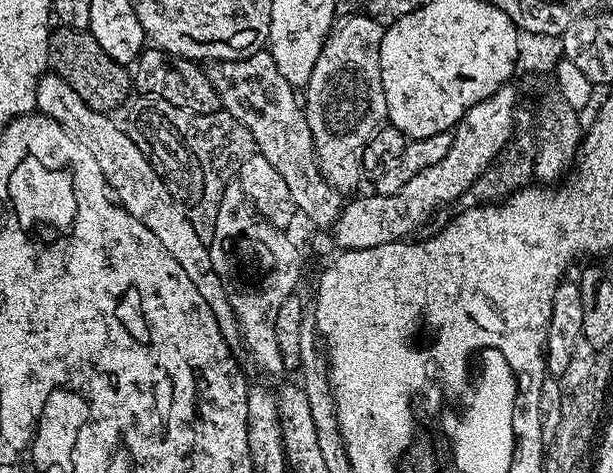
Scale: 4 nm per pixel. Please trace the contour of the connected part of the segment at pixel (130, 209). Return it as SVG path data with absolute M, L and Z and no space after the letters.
M46 72L37 81L36 109L54 122L59 122L63 129L68 130L85 146L87 152L91 152L95 164L103 172L108 189L115 195L121 209L135 216L135 220L142 222L148 230L155 232L159 244L163 244L163 248L167 248L167 252L175 256L175 264L179 264L179 268L183 268L183 272L191 276L191 284L195 284L195 288L199 288L199 296L207 300L219 324L219 332L223 332L225 343L230 348L240 347L241 329L229 303L225 285L221 283L221 278L215 272L215 264L211 264L208 245L203 240L199 240L189 215L185 213L181 203L173 197L169 187L165 185L164 178L160 178L155 172L145 153L131 141L118 123L116 126L112 122L114 119L110 115L100 114L87 108L87 104L79 100L79 92L75 92L75 88L67 84L67 80L63 80L55 73Z

